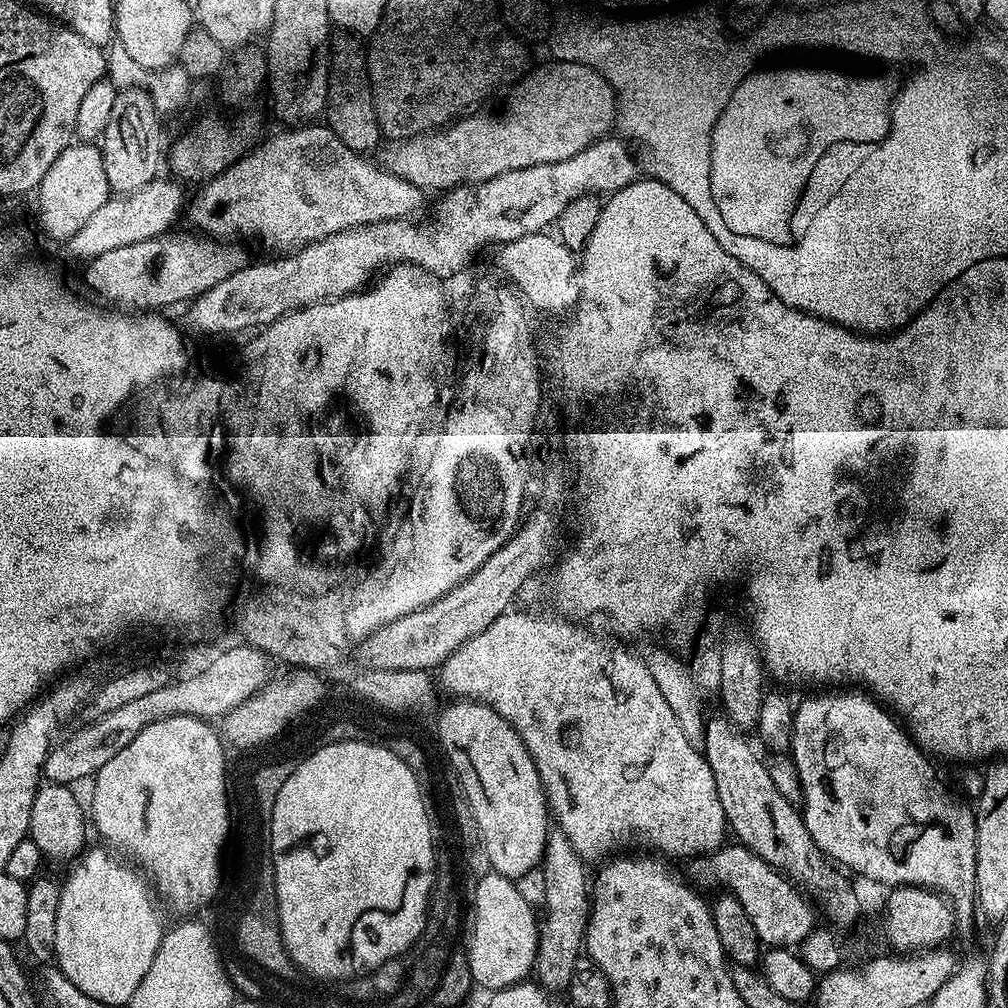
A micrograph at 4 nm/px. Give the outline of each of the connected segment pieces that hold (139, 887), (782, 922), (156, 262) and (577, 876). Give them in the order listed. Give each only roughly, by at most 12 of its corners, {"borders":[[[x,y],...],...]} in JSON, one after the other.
{"borders":[[[91,848],[60,884],[54,964],[124,1006],[166,925],[145,877]],[[743,844],[693,864],[697,889],[745,907],[761,945],[792,950],[817,927],[809,897]],[[169,230],[87,261],[116,310],[168,310],[249,263],[236,242]],[[566,834],[544,847],[535,983],[571,989],[590,876]]]}

